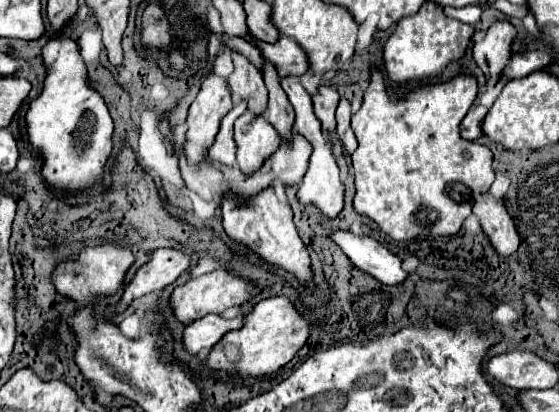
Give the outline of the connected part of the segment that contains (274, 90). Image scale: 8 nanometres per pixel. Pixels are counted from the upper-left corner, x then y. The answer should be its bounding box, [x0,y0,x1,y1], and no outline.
[264,63,294,139]

